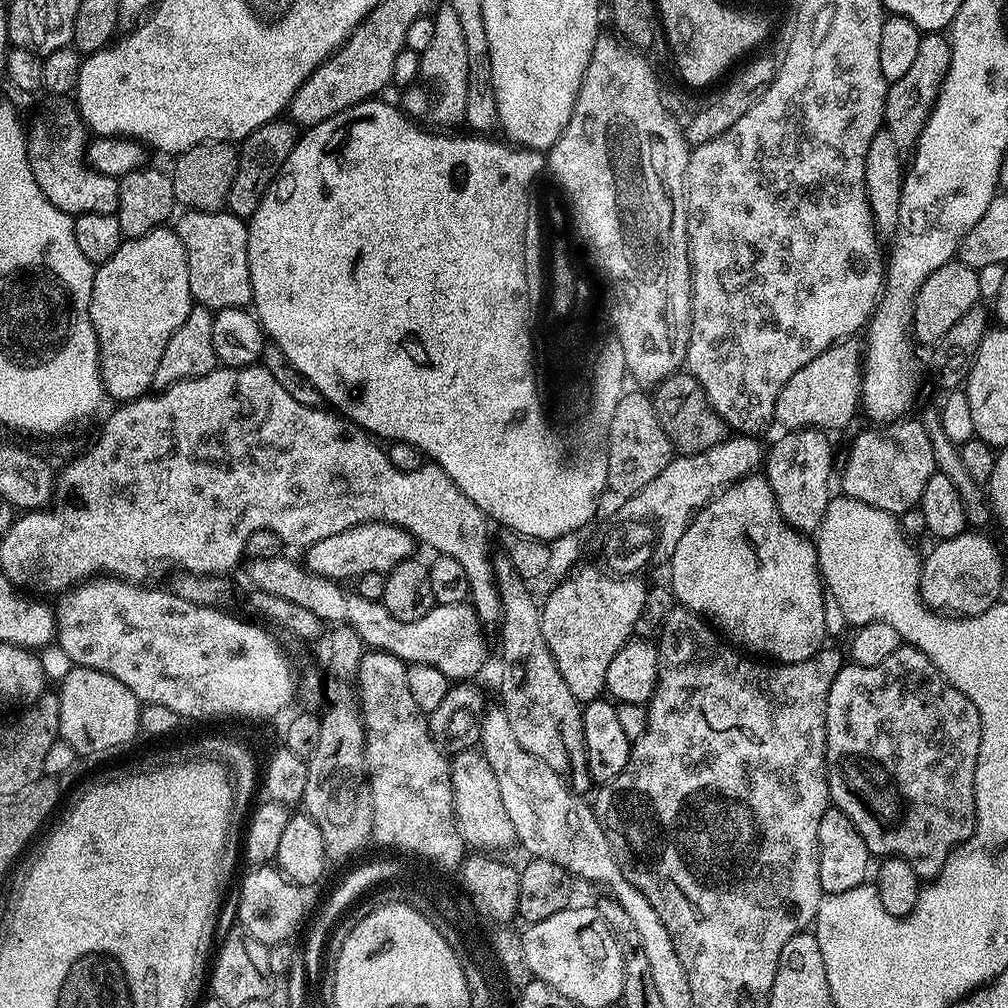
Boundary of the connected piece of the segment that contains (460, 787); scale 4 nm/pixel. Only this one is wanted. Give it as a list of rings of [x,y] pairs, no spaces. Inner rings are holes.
[[[469,750],[455,753],[451,757],[450,767],[452,770],[452,801],[460,837],[472,841],[473,844],[489,847],[493,852],[500,852],[504,844],[516,839],[516,835],[514,834],[514,822],[510,822],[510,814],[506,814],[506,806],[502,806],[498,778],[494,778],[494,770],[490,770],[490,762],[486,762],[483,752]]]

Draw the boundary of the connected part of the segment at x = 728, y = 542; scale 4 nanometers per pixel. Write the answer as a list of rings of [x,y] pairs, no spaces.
[[[763,475],[741,477],[728,487],[721,488],[699,509],[686,526],[682,538],[678,538],[670,567],[673,597],[683,607],[719,629],[733,645],[765,652],[768,655],[765,657],[782,664],[797,664],[825,647],[826,589],[820,578],[815,543],[784,521],[772,488]]]

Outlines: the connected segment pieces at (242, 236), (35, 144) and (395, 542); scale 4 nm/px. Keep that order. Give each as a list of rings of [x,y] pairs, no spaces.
[[[184,210],[175,217],[174,230],[186,250],[186,262],[190,270],[190,294],[195,303],[213,310],[251,305],[248,226],[241,217],[227,210]]]
[[[52,96],[32,116],[32,121],[26,124],[26,139],[28,141],[28,161],[30,170],[34,170],[34,182],[42,186],[42,194],[58,210],[71,214],[73,217],[81,216],[87,212],[94,214],[114,214],[118,210],[118,198],[120,197],[120,182],[117,177],[107,176],[101,172],[95,172],[86,159],[86,149],[90,143],[90,132],[80,117],[80,110],[76,106],[75,99],[68,96]]]
[[[371,520],[368,524],[358,524],[350,530],[342,530],[342,534],[330,534],[330,538],[322,538],[322,542],[307,545],[306,567],[314,574],[337,582],[348,582],[371,572],[386,574],[398,566],[400,560],[409,559],[413,555],[412,544],[414,537],[407,529],[397,524],[388,524],[385,520]]]

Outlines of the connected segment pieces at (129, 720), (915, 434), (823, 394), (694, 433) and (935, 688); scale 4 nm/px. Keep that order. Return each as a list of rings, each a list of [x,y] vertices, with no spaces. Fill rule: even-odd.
[[[74,666],[64,680],[59,681],[58,695],[60,698],[60,736],[81,757],[96,756],[99,752],[108,752],[111,748],[120,748],[131,742],[140,732],[141,701],[118,678],[93,668]]]
[[[901,418],[857,434],[840,480],[843,495],[893,514],[908,512],[911,508],[913,511],[919,505],[926,482],[937,471],[928,429],[912,419]]]
[[[841,342],[839,344],[833,344],[831,348],[828,348],[822,354],[818,354],[818,358],[810,358],[810,362],[806,362],[806,366],[802,366],[802,370],[798,370],[798,374],[794,374],[794,378],[790,378],[790,382],[786,382],[786,386],[782,386],[782,394],[778,394],[778,402],[774,406],[775,423],[777,425],[780,423],[782,426],[781,429],[784,430],[795,430],[797,428],[819,428],[821,430],[833,430],[832,428],[844,428],[847,426],[848,423],[851,422],[852,419],[855,418],[856,412],[858,416],[858,409],[861,407],[860,397],[858,395],[859,391],[860,391],[860,376],[858,375],[858,348],[855,348],[855,346],[852,345],[852,342]]]
[[[677,371],[655,385],[654,403],[662,430],[668,435],[673,449],[681,456],[693,456],[702,450],[710,450],[710,446],[718,446],[718,442],[726,438],[724,420],[712,409],[700,383],[687,371]]]
[[[904,642],[890,658],[878,662],[878,666],[862,666],[851,662],[845,663],[838,670],[834,682],[830,686],[828,695],[828,717],[826,718],[826,766],[828,768],[828,795],[831,803],[862,834],[862,842],[866,842],[869,853],[876,858],[900,856],[910,862],[916,875],[921,878],[931,878],[940,872],[944,862],[952,849],[956,848],[976,829],[976,807],[974,806],[974,770],[978,762],[978,746],[982,738],[982,722],[974,702],[962,694],[947,678],[932,665],[932,659],[922,650]]]

